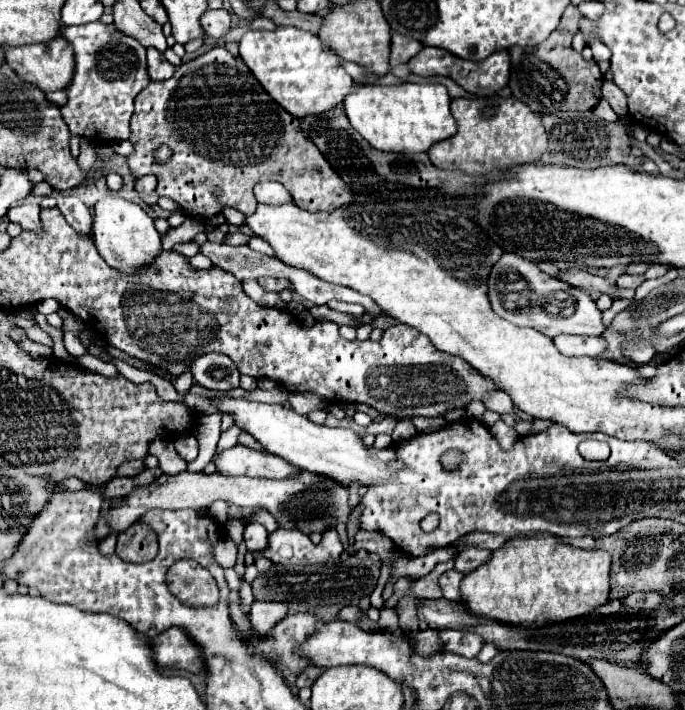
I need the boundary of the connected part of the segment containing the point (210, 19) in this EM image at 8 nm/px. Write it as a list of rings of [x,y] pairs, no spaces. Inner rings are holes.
[[[209,9],[203,17],[201,17],[201,25],[205,29],[205,33],[213,39],[225,39],[229,29],[231,29],[231,15],[225,9]]]

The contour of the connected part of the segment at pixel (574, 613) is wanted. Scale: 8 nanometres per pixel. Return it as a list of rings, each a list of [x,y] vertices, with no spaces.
[[[539,533],[535,537],[515,537],[505,547],[493,551],[491,559],[485,565],[471,571],[461,581],[461,601],[467,605],[467,609],[471,609],[471,613],[495,619],[505,625],[543,627],[551,623],[571,621],[577,617],[585,617],[599,605],[607,603],[609,569],[611,569],[611,555],[607,551],[577,549],[559,543],[557,537],[549,533]]]

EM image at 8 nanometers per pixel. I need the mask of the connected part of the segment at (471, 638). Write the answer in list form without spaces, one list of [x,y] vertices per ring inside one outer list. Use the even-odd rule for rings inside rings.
[[[453,629],[439,633],[439,645],[443,651],[457,653],[457,655],[463,655],[469,659],[475,657],[483,647],[477,633],[463,633],[463,631],[453,631]]]

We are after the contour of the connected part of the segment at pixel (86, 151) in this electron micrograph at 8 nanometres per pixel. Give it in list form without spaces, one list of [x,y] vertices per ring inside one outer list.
[[[85,137],[80,140],[80,155],[77,158],[81,170],[88,173],[96,159],[95,145]]]

